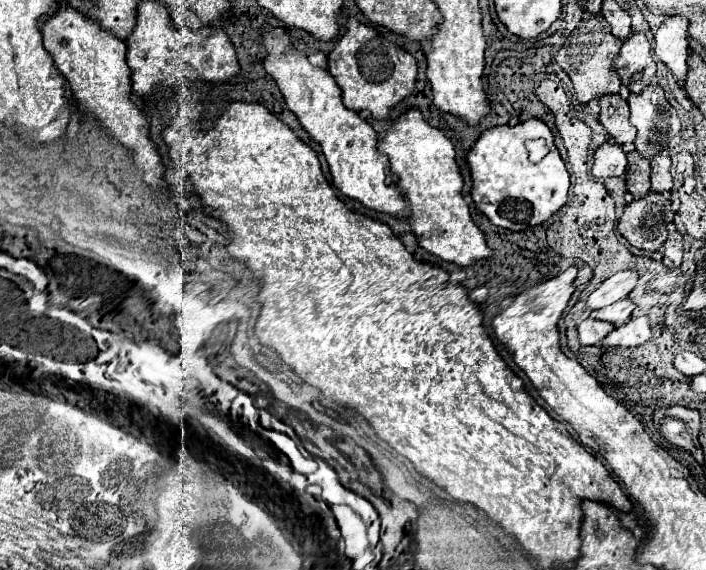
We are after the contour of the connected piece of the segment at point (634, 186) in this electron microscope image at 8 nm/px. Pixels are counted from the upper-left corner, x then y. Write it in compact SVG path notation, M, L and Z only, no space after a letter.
M629 152L627 154L629 164L627 164L627 172L625 172L625 182L627 182L627 190L635 196L641 198L649 192L649 174L651 174L651 164L647 158L639 156L639 152Z

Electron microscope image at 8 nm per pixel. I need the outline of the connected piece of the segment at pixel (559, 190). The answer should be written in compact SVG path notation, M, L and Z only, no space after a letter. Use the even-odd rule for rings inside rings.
M529 118L515 126L503 124L493 126L477 138L467 154L467 166L471 172L473 188L471 198L493 224L509 230L527 230L529 226L545 222L567 202L569 172L559 156L557 146L553 144L553 134L547 124L539 118ZM543 138L549 154L539 162L531 164L525 150L525 140Z

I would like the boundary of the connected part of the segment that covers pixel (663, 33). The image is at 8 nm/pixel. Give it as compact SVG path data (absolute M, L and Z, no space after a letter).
M681 16L667 18L655 32L655 54L673 72L679 86L685 84L689 56L689 24Z

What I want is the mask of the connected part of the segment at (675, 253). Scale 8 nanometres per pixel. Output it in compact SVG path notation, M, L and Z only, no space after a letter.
M679 230L669 232L669 238L663 244L663 254L675 264L681 264L681 256L683 256L683 234Z

